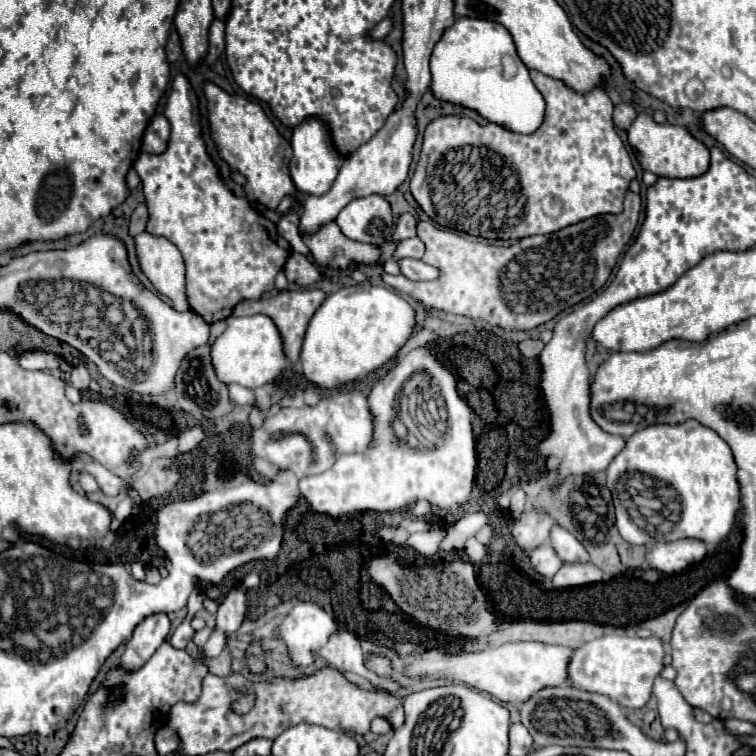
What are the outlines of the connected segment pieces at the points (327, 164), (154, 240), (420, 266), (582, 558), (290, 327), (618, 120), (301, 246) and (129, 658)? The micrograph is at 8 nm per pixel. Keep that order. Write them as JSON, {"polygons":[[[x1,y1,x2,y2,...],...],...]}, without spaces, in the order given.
{"polygons":[[[306,119,302,121,294,131,292,131,292,159,290,159,290,177,296,185,296,189,304,195,324,195,336,175,338,175,338,169,342,167,344,163,344,157,334,149,332,141,330,141,330,133,326,129,326,125,318,119]],[[142,231,136,235,136,249,142,271,152,285,166,297,172,299,176,311,188,311,186,297,186,269,178,247,158,235]],[[404,259,400,261,400,273,412,281,428,281,439,277,440,271,432,269,430,265,418,261,418,259]],[[554,525,550,533,550,541,562,561,566,563,588,563,590,561,588,551,584,551,584,545,570,531,564,531,564,527]],[[298,289,298,291,280,291,272,297,262,297,256,301,242,301,236,305,236,309,232,311,232,315,242,317,242,315,256,315,256,313,264,313,268,317,274,319,274,323,278,325,282,339,284,339,284,351,288,355,288,359,294,363,298,361,300,355,300,347,302,347,302,339,308,327,310,317,314,315,314,311,320,307,320,303,326,299,326,293,322,289]],[[618,103,614,107,614,125,620,129,628,129,632,125,632,121,636,119,636,111,630,103]],[[289,209,282,214,277,224,277,231,280,236,290,243,294,252,307,256,310,252,305,243,303,243,302,237,298,231,299,220,300,213,293,209]],[[166,615,146,617,128,639,126,651,118,667,124,671,138,671,152,657,152,653,166,641,168,633,170,633,170,619]]]}

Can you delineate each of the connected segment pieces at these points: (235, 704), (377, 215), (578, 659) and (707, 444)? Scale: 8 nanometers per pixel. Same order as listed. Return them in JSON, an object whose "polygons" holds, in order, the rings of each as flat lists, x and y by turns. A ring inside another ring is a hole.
{"polygons":[[[246,691,246,693,242,693,238,699,234,699,232,701,232,711,236,711,238,715,242,715,242,713,248,713,252,707,254,707,254,695,252,695,252,691]],[[380,195,350,201,336,217,340,231,360,243,380,245,392,233,392,209]],[[604,635,574,651,568,675,578,689,606,695,622,707,644,707,650,701,654,677,662,671,662,657,664,643,660,639]],[[694,419,682,425,652,425,636,431,632,437,628,437,626,449,606,469,606,483,612,491,616,527,620,535,632,545,646,547,660,541,692,537,706,545,708,554,714,553,736,525,736,515,740,509,740,485,736,479,736,469,738,467,728,443]]]}

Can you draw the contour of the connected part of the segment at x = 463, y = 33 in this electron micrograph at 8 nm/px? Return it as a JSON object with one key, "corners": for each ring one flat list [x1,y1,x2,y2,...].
{"corners":[[460,17,436,43,432,59,432,93,442,101,476,109,482,117,516,133,534,133,544,119,544,97,520,61,512,35,496,21]]}

